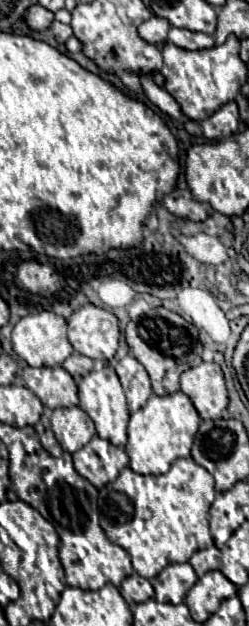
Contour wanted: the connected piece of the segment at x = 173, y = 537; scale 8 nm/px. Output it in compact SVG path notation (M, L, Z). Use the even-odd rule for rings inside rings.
M193 458L177 460L167 474L143 476L125 468L115 482L99 490L101 528L111 542L121 546L133 562L133 568L143 578L155 578L167 564L187 562L195 550L201 550L211 540L209 534L209 508L215 500L213 478Z

